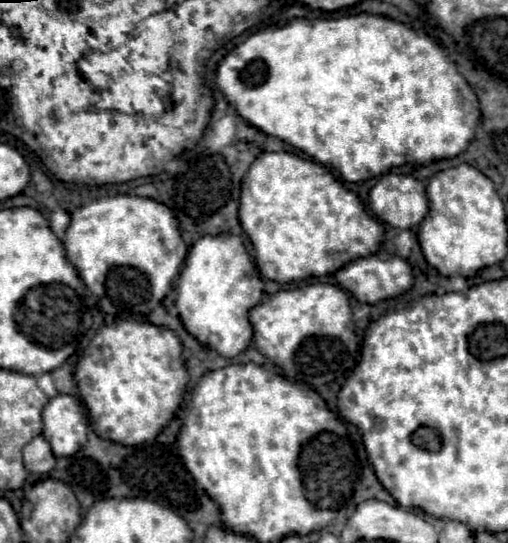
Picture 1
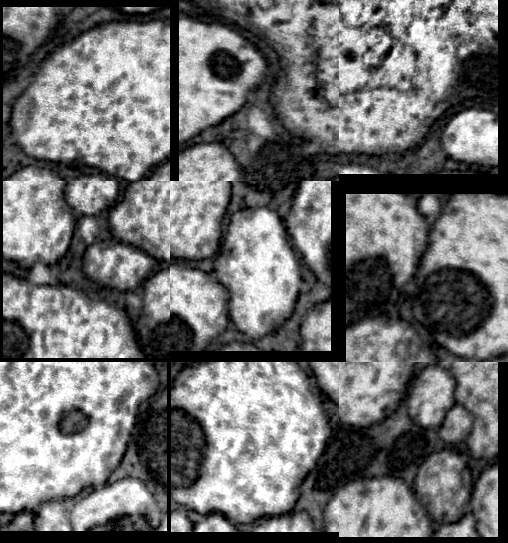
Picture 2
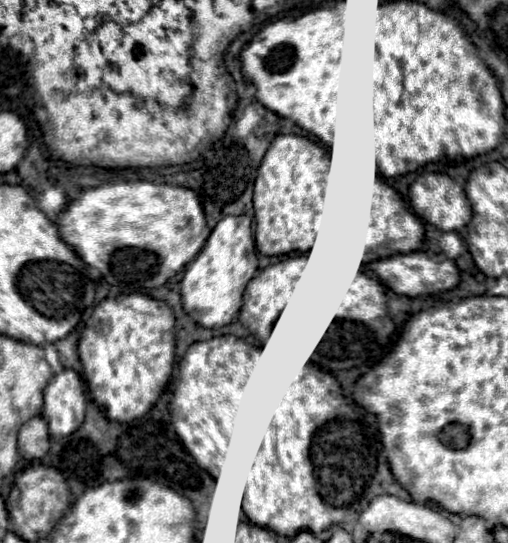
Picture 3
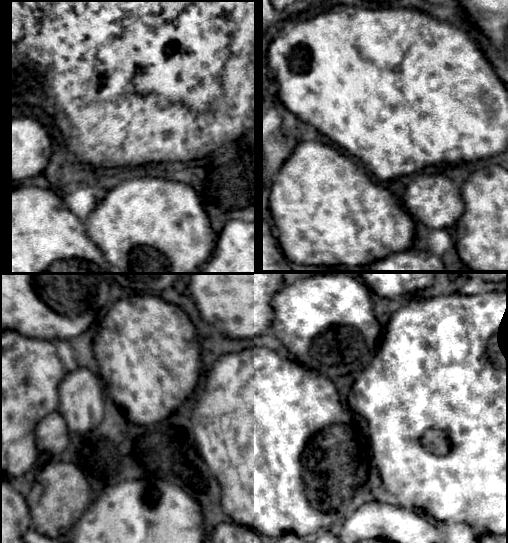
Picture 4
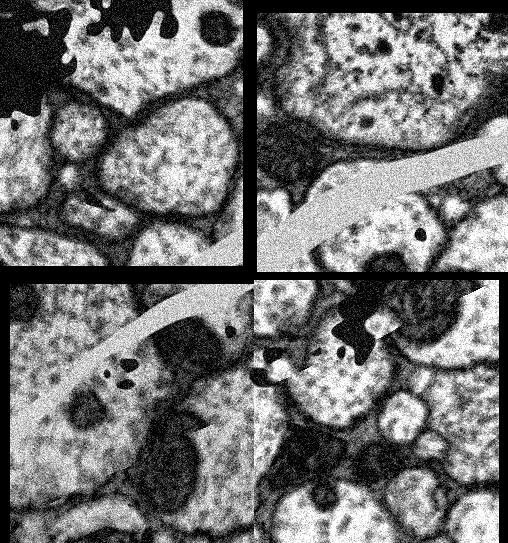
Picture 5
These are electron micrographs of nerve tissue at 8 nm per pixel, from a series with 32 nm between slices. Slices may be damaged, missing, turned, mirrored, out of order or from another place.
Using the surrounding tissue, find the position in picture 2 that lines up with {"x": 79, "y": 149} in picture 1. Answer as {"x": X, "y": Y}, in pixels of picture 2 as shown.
{"x": 390, "y": 120}

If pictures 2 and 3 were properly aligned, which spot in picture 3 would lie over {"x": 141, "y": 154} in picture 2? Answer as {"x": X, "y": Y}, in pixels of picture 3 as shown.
{"x": 380, "y": 147}

